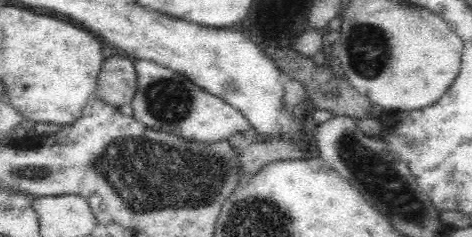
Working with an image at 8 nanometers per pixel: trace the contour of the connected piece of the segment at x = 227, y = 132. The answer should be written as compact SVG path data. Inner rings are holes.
M132 58L132 64L137 76L137 88L130 104L132 116L151 130L162 130L190 142L228 142L234 134L249 130L244 114L222 98L202 90L183 74L149 60Z

